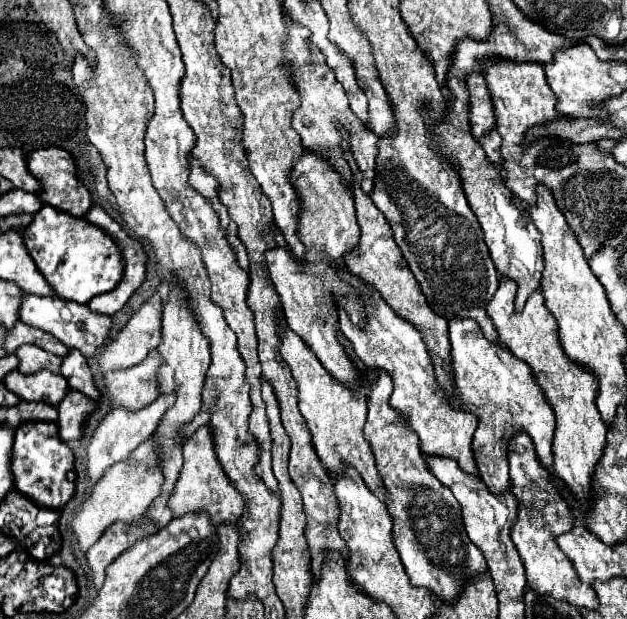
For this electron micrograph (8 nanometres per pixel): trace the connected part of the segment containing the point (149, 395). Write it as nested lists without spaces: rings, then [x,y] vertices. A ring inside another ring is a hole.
[[[154,349],[142,363],[128,367],[126,371],[108,371],[104,379],[114,407],[124,405],[128,409],[140,409],[152,403],[160,395],[158,367],[162,367],[162,363],[166,361]]]

